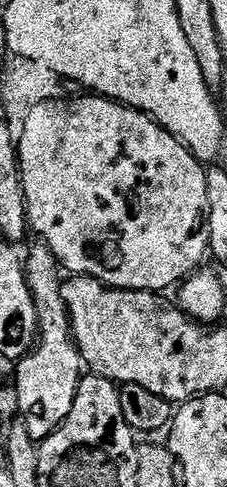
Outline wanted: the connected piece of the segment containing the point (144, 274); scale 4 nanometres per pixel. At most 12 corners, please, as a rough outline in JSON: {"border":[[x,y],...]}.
{"border":[[93,93],[27,114],[29,230],[71,276],[207,261],[207,168]]}

